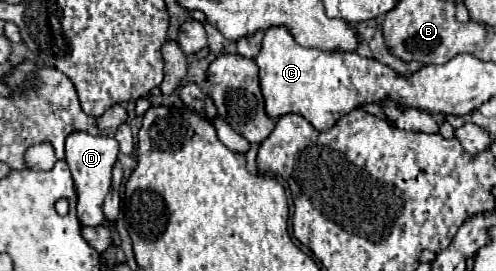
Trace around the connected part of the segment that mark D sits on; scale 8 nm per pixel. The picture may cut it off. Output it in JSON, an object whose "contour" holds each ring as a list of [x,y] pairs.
{"contour":[[[77,131],[77,133],[71,133],[67,137],[65,159],[67,159],[67,165],[71,169],[77,197],[79,197],[77,217],[79,217],[81,225],[87,225],[87,227],[103,225],[103,221],[105,221],[103,201],[111,189],[111,169],[117,161],[117,153],[119,153],[119,143],[113,137],[93,137],[85,131]]]}

